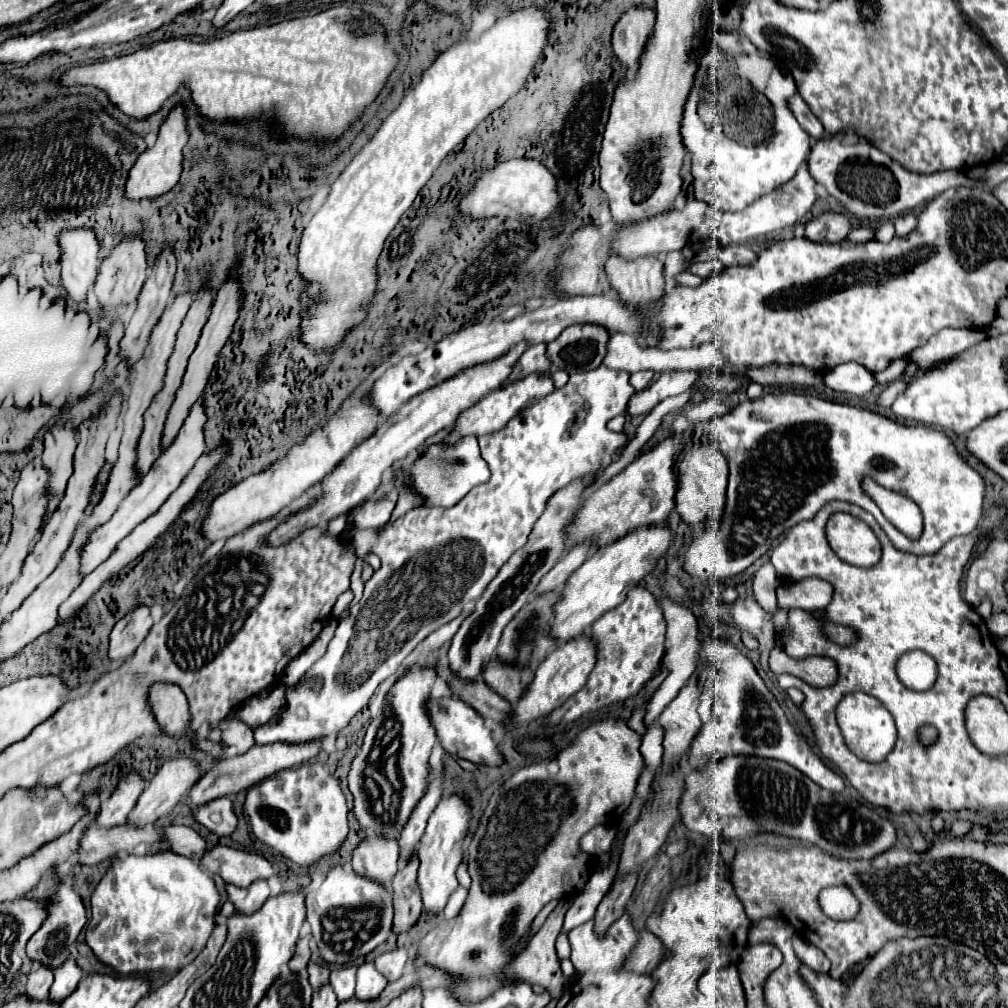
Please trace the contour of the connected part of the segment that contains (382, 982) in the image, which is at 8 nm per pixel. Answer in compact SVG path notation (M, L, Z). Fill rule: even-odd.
M364 962L358 968L354 995L356 998L374 998L374 996L380 995L387 983L386 978L376 972L372 962Z

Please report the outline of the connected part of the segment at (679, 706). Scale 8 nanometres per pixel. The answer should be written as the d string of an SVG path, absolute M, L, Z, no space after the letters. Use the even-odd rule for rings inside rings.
M696 678L688 680L688 684L678 692L678 696L666 706L666 710L658 718L658 722L666 730L664 736L666 766L686 762L690 742L702 726L702 720L696 712L700 704L700 694L702 694L700 682Z

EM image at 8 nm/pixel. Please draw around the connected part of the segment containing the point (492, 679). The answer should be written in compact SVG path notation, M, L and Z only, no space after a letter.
M502 662L486 664L484 674L482 674L482 680L494 692L504 696L504 700L508 700L512 706L518 702L518 696L526 692L526 684L530 684L532 678L534 678L534 672L530 668L516 668Z

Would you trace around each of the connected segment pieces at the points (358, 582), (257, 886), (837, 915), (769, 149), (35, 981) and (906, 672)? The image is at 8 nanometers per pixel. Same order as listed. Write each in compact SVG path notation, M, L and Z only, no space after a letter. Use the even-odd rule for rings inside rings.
M363 557L357 558L357 561L355 563L355 568L351 576L350 589L354 594L354 599L351 602L351 605L358 603L363 595L364 582L361 578L362 564L363 564L362 559Z
M256 880L248 888L238 888L238 886L232 886L232 884L226 884L226 894L228 894L230 902L240 912L250 914L250 912L256 912L266 902L266 898L270 896L270 888L268 888L266 880Z
M828 886L820 892L818 904L832 920L850 920L858 914L860 902L848 886Z
M712 42L698 64L682 114L682 144L692 156L694 196L722 212L744 210L762 194L778 188L778 184L786 184L810 152L810 136L802 132L786 106L786 100L796 94L790 70L780 68L770 72L770 84L760 92L732 68L734 62L730 62L728 56L718 64L718 44ZM714 72L722 74L716 76ZM770 102L774 112L770 112ZM770 124L774 124L774 134L766 136ZM754 136L766 136L766 140L750 144Z
M40 966L38 970L28 974L28 984L26 984L24 994L32 996L36 1000L42 1000L42 998L48 996L48 990L50 990L52 982L54 982L54 970L46 968L46 966Z
M922 650L906 652L896 664L896 672L910 690L930 690L936 682L936 662Z

